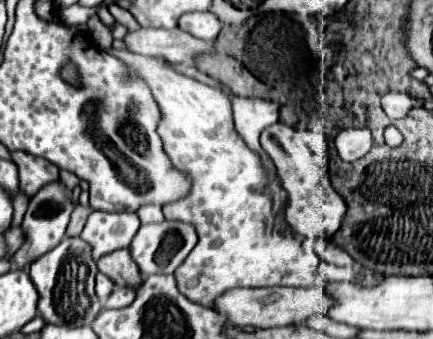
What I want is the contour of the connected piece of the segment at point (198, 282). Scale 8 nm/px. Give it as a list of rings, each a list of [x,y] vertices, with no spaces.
[[[114,48],[108,52],[118,56],[134,74],[138,72],[150,84],[162,114],[156,132],[162,138],[164,152],[192,182],[184,198],[162,208],[168,220],[190,222],[198,232],[198,244],[174,272],[178,290],[188,300],[212,308],[216,294],[230,288],[313,287],[310,274],[314,272],[318,278],[316,286],[321,286],[321,276],[317,275],[323,265],[320,255],[324,242],[331,239],[300,235],[304,239],[300,242],[292,236],[290,228],[278,232],[272,226],[278,216],[276,200],[266,194],[272,174],[264,168],[262,158],[250,150],[236,132],[230,96],[222,88],[170,70],[156,58]]]

